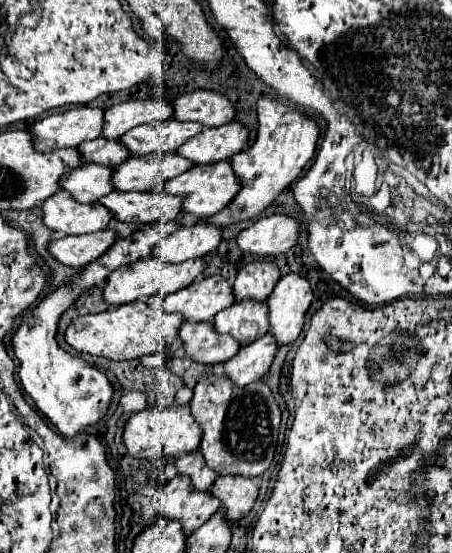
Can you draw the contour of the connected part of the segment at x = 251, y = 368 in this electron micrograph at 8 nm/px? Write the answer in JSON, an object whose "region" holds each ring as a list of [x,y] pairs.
{"region":[[[265,334],[263,338],[247,344],[247,346],[241,346],[233,358],[223,362],[223,366],[225,366],[223,374],[235,386],[243,388],[255,380],[261,380],[267,374],[275,352],[277,352],[275,340],[269,334]]]}

